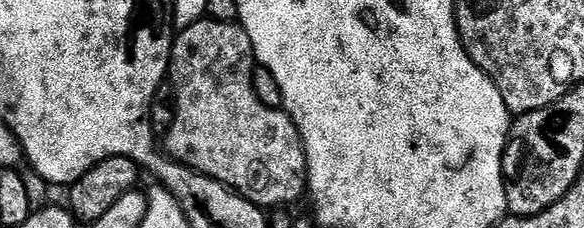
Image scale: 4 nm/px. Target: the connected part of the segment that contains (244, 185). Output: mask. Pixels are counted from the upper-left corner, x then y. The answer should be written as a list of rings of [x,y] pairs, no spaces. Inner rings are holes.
[[[203,17],[198,23],[188,25],[187,28],[179,30],[173,36],[172,46],[170,49],[171,60],[176,61],[176,71],[178,67],[178,80],[172,83],[174,89],[174,120],[172,125],[165,128],[166,147],[164,143],[164,151],[169,158],[175,159],[178,163],[182,163],[186,167],[191,167],[193,171],[198,171],[202,175],[207,175],[210,179],[215,179],[217,183],[224,184],[236,194],[242,195],[250,203],[254,203],[263,209],[282,209],[288,204],[297,201],[301,195],[307,190],[306,185],[306,154],[302,148],[302,138],[296,129],[296,125],[286,114],[285,110],[269,107],[264,105],[256,97],[254,92],[254,68],[256,60],[254,58],[254,50],[252,49],[252,41],[248,41],[248,33],[237,22],[225,23],[224,21],[216,21]]]

